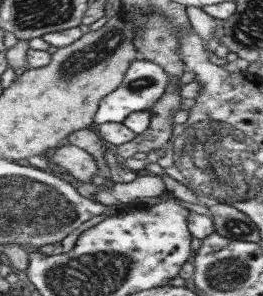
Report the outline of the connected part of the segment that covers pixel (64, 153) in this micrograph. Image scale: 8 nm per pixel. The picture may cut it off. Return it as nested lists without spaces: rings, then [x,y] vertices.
[[[64,142],[58,148],[50,151],[47,159],[82,184],[92,184],[92,175],[98,174],[94,157],[90,157],[84,153],[84,150]]]

